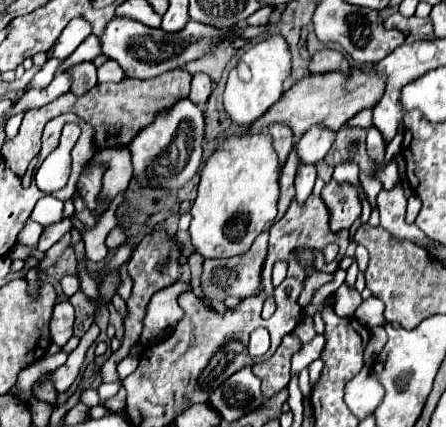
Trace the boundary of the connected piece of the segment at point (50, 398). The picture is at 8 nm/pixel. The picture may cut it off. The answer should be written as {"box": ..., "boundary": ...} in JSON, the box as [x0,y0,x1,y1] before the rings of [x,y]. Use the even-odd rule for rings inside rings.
{"box":[35,381,57,405],"boundary":[[[43,381],[43,383],[41,383],[41,387],[37,387],[37,389],[35,389],[35,397],[43,399],[43,401],[47,401],[47,403],[51,403],[51,405],[55,405],[57,391],[53,389],[51,381]]]}

